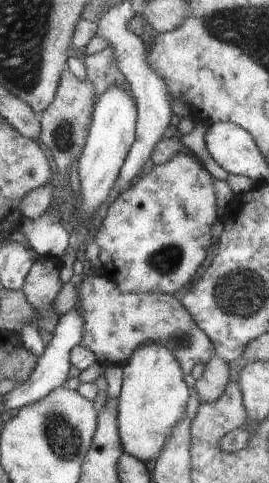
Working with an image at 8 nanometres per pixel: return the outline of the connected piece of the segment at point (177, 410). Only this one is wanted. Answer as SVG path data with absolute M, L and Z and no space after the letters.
M148 343L131 354L123 367L121 391L115 396L119 437L124 453L145 463L159 457L175 425L187 417L186 404L190 392L183 376L170 348Z

